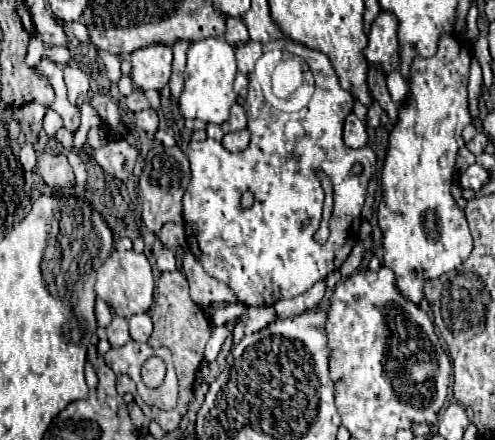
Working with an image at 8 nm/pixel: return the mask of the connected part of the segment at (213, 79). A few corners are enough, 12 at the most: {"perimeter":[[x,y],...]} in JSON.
{"perimeter":[[190,43],[180,113],[222,125],[236,103],[234,49]]}

